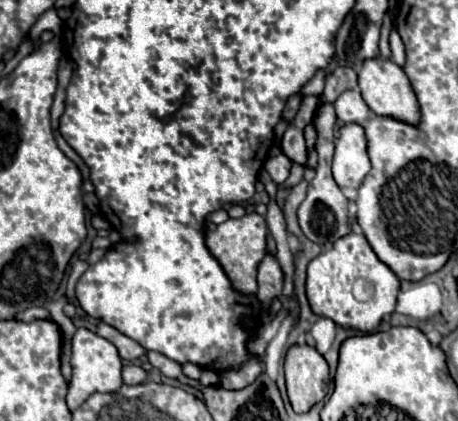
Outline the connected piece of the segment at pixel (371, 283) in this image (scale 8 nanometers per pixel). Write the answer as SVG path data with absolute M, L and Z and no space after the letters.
M345 235L307 265L307 299L313 313L333 319L341 327L371 333L381 317L395 311L399 293L397 275L373 253L365 235Z

